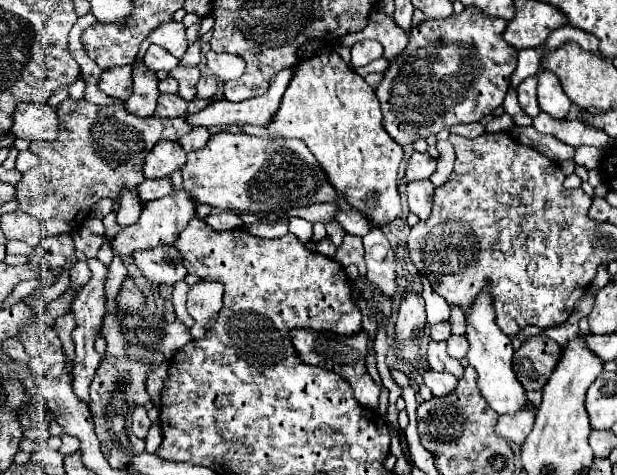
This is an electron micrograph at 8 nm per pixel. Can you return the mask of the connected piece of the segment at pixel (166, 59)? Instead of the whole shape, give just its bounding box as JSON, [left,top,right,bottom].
[143,45,179,71]

